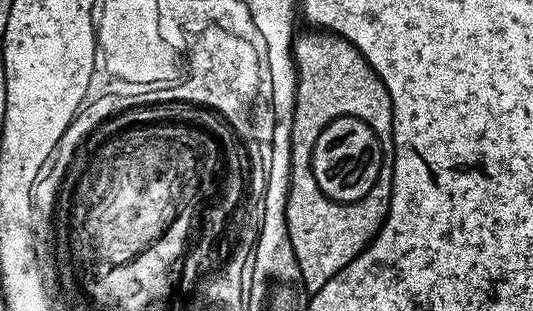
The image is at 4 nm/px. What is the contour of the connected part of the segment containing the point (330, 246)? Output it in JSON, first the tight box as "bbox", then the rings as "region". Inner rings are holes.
{"bbox":[284,30,394,294],"region":[[[308,30],[295,37],[292,45],[291,59],[296,59],[295,106],[292,111],[290,130],[291,178],[288,180],[287,204],[284,207],[288,223],[290,246],[294,250],[294,258],[298,262],[300,277],[304,283],[305,293],[311,294],[322,290],[334,274],[338,274],[360,252],[372,243],[372,237],[380,231],[384,219],[390,210],[392,197],[392,175],[394,174],[394,146],[392,145],[392,99],[386,86],[376,76],[376,71],[366,62],[366,58],[346,38],[335,36],[333,32]],[[343,115],[352,115],[369,124],[381,146],[381,169],[378,170],[377,181],[370,187],[366,196],[348,203],[328,200],[318,188],[311,168],[311,154],[316,138],[320,132]]]}

